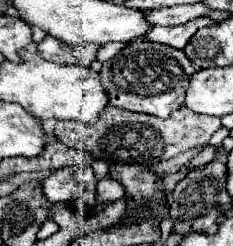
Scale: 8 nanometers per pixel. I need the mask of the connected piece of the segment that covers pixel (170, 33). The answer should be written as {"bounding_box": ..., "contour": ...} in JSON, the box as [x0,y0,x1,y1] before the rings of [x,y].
{"bounding_box":[145,19,201,49],"contour":[[[193,19],[185,25],[175,25],[175,27],[157,27],[155,25],[155,27],[151,27],[151,33],[145,35],[145,39],[151,43],[161,43],[161,45],[169,45],[175,49],[183,49],[199,27],[201,27],[199,19]]]}

